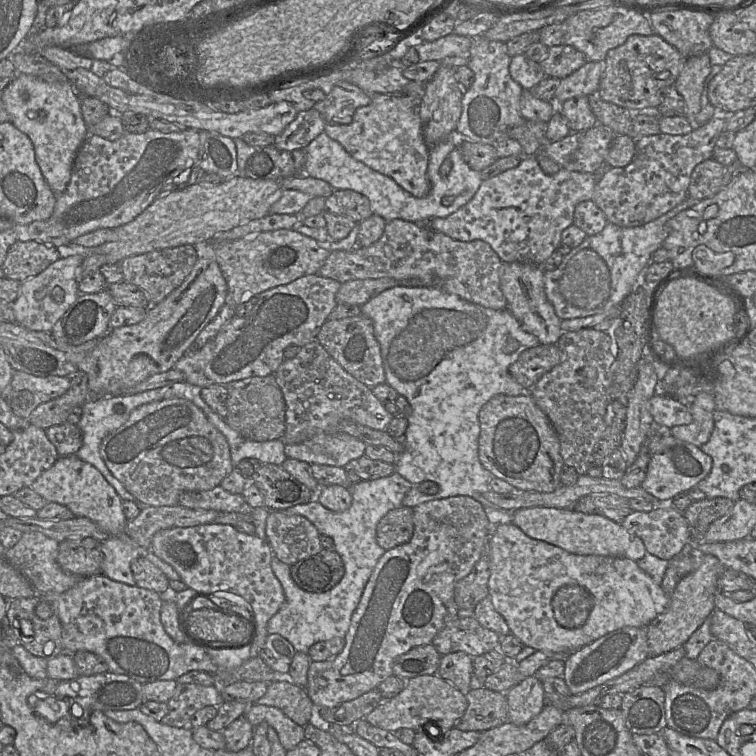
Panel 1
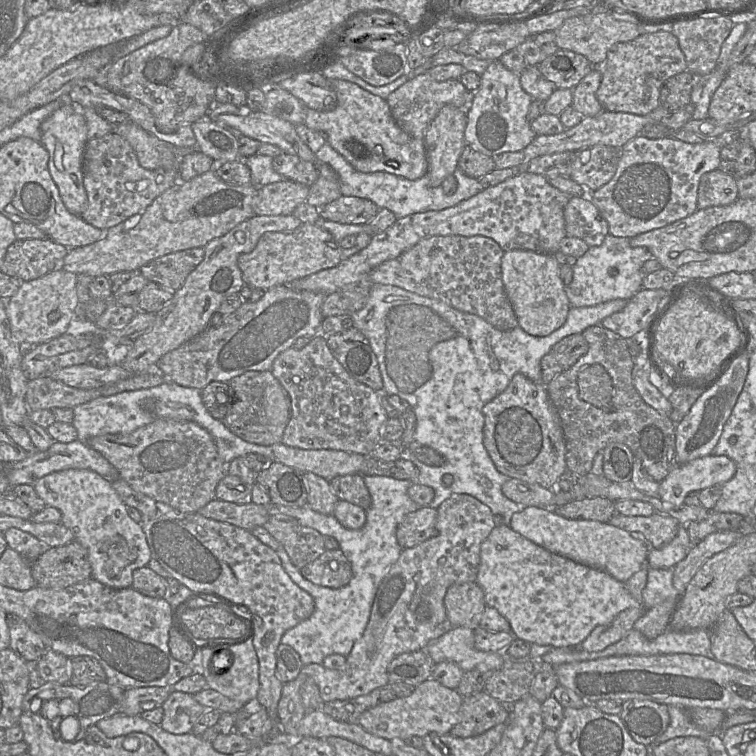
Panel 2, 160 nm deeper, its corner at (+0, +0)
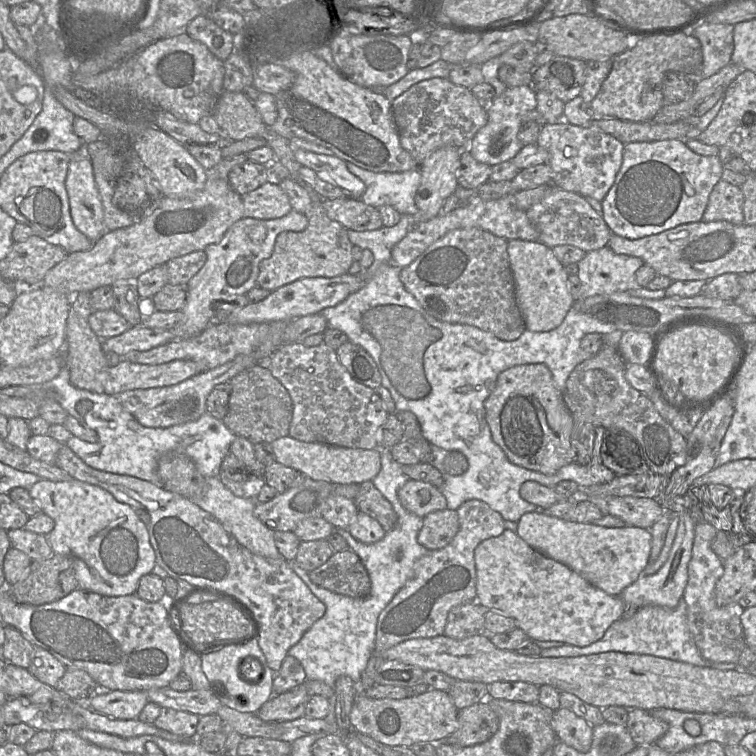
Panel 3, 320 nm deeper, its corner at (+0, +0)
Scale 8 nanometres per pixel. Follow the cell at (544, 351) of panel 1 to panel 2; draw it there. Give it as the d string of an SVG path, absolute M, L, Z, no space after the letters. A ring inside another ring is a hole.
M581 333L568 335L557 342L541 359L542 384L546 385L570 368L587 350L587 341Z

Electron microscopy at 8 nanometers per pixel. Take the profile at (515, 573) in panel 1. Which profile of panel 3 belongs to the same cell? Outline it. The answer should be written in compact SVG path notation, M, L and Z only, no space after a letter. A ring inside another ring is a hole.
M510 529L482 541L476 547L474 556L477 602L485 608L512 617L516 627L522 629L533 641L559 641L585 647L600 640L609 626L624 615L625 603L619 596L607 594L567 565L538 552Z

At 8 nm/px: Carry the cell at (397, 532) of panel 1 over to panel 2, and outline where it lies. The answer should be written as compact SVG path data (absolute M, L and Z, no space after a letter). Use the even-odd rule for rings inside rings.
M419 507L408 513L396 530L397 541L402 549L415 547L436 536L437 516L437 509L430 507Z

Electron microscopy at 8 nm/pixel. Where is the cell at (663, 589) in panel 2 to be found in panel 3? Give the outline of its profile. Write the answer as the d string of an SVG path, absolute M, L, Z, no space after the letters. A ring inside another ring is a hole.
M680 599L678 605L675 608L666 608L658 605L646 605L635 611L632 615L626 615L625 617L620 618L619 620L613 622L609 628L606 630L602 638L588 646L585 647L576 647L572 645L563 645L557 648L548 648L542 649L540 656L541 657L577 657L585 656L591 654L599 654L603 652L623 652L631 654L641 654L641 655L652 655L660 658L666 658L674 661L684 662L692 664L695 666L701 667L710 667L720 670L729 670L735 669L736 665L732 663L725 662L712 662L704 659L692 638L690 630L687 624L687 605L683 599Z

